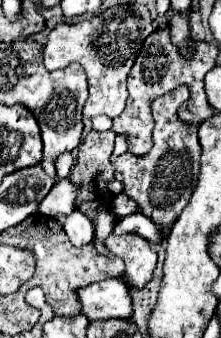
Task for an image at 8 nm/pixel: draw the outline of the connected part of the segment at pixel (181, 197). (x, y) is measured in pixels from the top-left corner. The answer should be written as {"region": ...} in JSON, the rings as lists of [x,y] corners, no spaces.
{"region":[[[175,88],[151,102],[151,114],[155,118],[153,128],[153,148],[145,156],[121,154],[113,156],[111,164],[115,168],[115,178],[123,184],[123,194],[137,202],[139,212],[149,216],[161,234],[161,242],[169,238],[169,228],[173,220],[181,214],[189,196],[197,184],[199,174],[199,154],[201,146],[197,144],[197,126],[187,126],[179,120],[177,108],[189,98],[189,88]]]}

